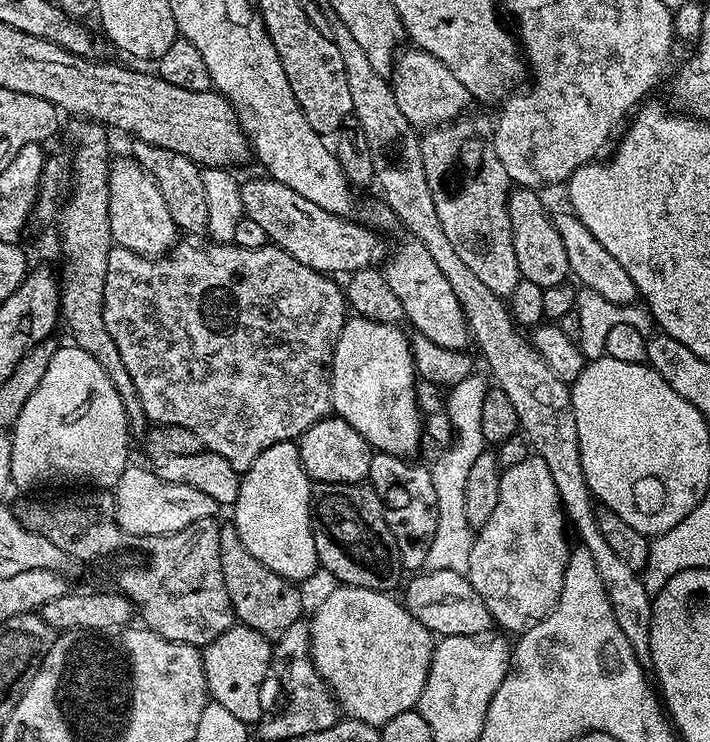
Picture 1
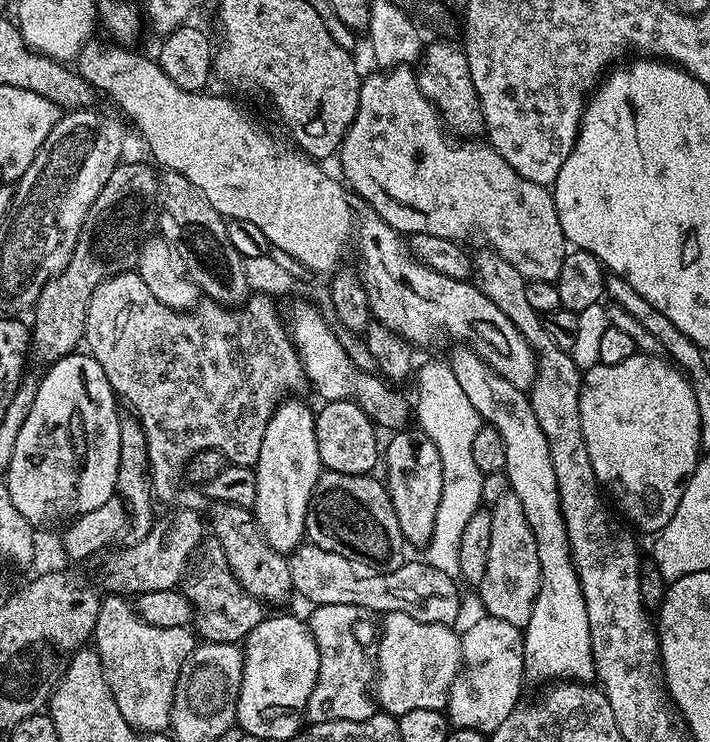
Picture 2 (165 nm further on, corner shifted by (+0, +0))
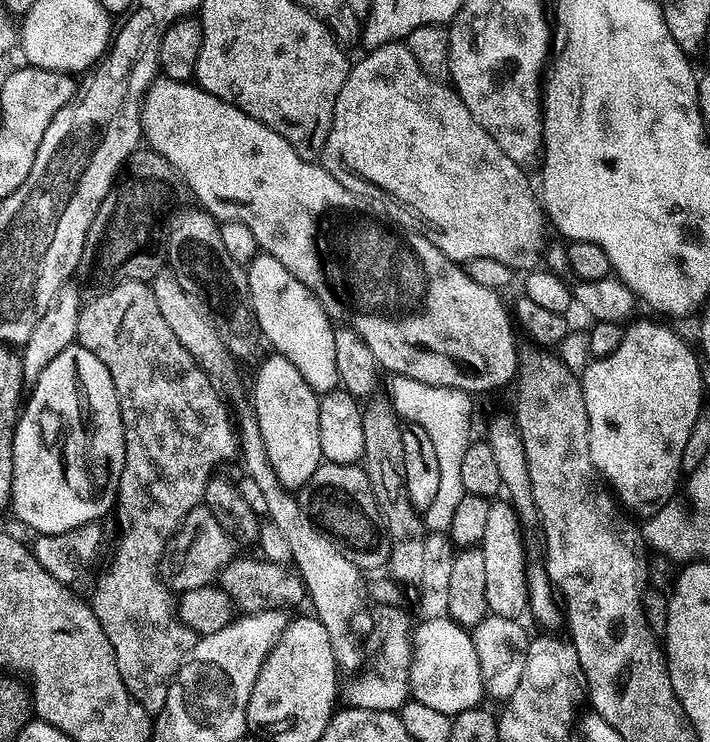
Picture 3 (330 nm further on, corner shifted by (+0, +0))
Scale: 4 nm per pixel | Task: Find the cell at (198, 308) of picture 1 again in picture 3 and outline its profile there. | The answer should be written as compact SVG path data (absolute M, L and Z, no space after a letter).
M128 280L124 284L105 287L101 292L104 292L101 296L81 307L76 339L94 354L94 358L98 358L98 362L102 362L102 366L106 366L106 370L110 370L122 414L126 458L114 505L120 537L116 540L108 572L96 580L90 603L102 630L106 630L106 638L110 638L110 646L114 646L118 674L122 674L126 690L130 690L132 697L149 714L155 714L162 710L169 684L190 650L194 650L198 639L196 632L180 620L173 589L166 583L162 572L160 576L160 559L163 556L165 559L190 510L201 507L206 482L214 474L215 468L212 467L237 455L238 432L233 417L228 417L227 406L220 401L217 385L199 368L194 358L190 358L186 346L174 338L170 326L166 326L151 287L142 280Z

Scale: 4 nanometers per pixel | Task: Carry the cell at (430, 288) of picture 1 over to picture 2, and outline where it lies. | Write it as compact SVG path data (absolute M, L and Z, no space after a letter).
M456 346L450 357L454 370L454 378L462 385L462 391L470 398L474 410L478 410L481 421L487 427L498 430L502 434L502 442L506 448L506 462L503 472L508 475L509 489L522 502L522 510L526 514L526 522L534 534L538 566L540 567L540 585L534 602L534 610L530 610L530 622L522 630L524 633L524 674L529 681L548 680L547 682L588 682L596 675L596 663L592 657L590 646L590 622L586 618L586 602L582 594L582 586L578 582L576 567L570 554L570 546L566 538L566 526L560 509L558 484L554 478L554 468L550 462L550 452L546 446L546 436L542 434L542 426L538 426L538 418L532 409L529 393L518 386L510 386L506 378L502 378L495 370L477 354L473 348Z

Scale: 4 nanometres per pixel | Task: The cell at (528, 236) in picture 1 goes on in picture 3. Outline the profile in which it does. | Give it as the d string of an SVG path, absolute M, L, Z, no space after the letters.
M407 43L386 44L380 49L365 51L362 56L364 57L357 64L355 61L349 67L346 82L342 82L342 91L338 93L330 134L326 138L326 146L322 150L322 154L318 158L323 168L338 182L342 182L342 186L346 186L346 190L353 197L365 196L366 199L381 204L385 214L389 216L389 218L387 217L389 221L397 220L401 224L397 224L401 229L411 230L424 236L434 246L438 246L438 250L442 250L442 254L446 254L451 260L467 262L474 258L498 258L498 262L506 262L506 266L517 270L531 270L537 267L541 263L546 247L546 239L544 240L546 213L533 181L531 184L527 174L524 173L527 171L521 165L516 164L514 158L509 158L502 150L502 146L498 146L498 142L494 142L494 138L490 138L490 134L486 134L486 130L482 130L482 126L478 126L478 118L474 118L474 114L470 114L470 110L466 110L466 102L462 102L462 98L451 83L444 81L443 84L440 78L433 73L422 70L418 58L414 58L414 54L410 54Z

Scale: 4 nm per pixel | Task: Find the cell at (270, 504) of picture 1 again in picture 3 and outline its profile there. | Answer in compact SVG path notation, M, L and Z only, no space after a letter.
M279 354L271 355L261 362L252 388L250 384L250 408L256 414L258 430L262 430L262 442L266 442L266 454L278 480L296 490L322 462L322 442L318 442L320 396L306 384L293 362Z

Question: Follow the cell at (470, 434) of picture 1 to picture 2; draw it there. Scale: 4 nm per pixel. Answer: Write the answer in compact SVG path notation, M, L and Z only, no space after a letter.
M451 363L419 365L415 373L416 400L414 398L414 420L418 422L419 431L424 432L438 446L438 458L442 458L442 502L438 502L438 518L434 518L434 534L430 534L430 542L422 550L423 563L434 566L434 570L442 570L442 574L453 578L459 577L458 545L462 543L462 534L466 530L466 522L474 518L476 512L482 508L482 482L484 473L474 466L473 443L474 434L482 427L478 410L470 403L470 398L462 391L458 378L454 378Z

